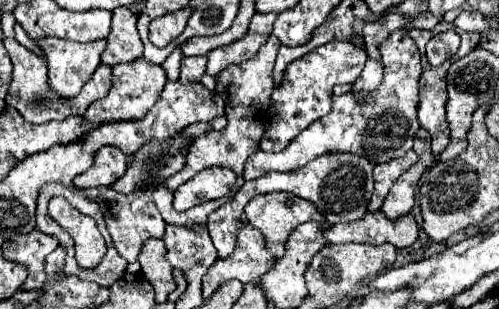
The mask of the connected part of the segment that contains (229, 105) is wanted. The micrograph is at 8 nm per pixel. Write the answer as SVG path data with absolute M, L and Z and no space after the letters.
M270 35L266 45L260 47L260 51L256 53L256 57L244 61L244 63L238 63L238 65L230 65L226 71L220 73L218 77L218 95L226 101L226 117L228 117L228 127L224 131L214 131L214 133L208 133L208 135L200 135L194 145L188 149L188 155L186 155L186 165L182 171L178 171L174 177L168 177L166 181L162 181L162 185L154 187L152 191L152 201L156 203L162 219L168 223L168 225L176 225L176 227L192 227L192 225L206 225L206 217L208 213L212 213L214 209L218 209L222 205L222 197L220 199L214 199L214 201L206 201L202 205L196 205L184 213L178 213L174 211L172 207L172 195L174 191L190 181L196 173L200 173L202 169L208 169L208 167L230 167L234 173L236 173L236 183L230 191L230 195L240 189L240 185L244 183L244 177L242 177L242 169L244 169L244 161L254 153L258 151L258 141L262 139L262 133L264 133L264 121L266 121L266 113L268 113L268 107L270 107L270 95L272 95L272 69L274 69L274 61L276 61L276 53L280 49L280 41L278 37Z

